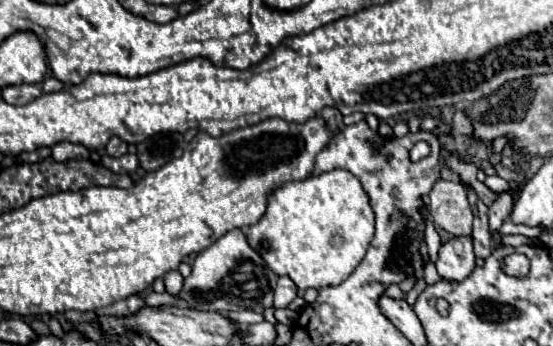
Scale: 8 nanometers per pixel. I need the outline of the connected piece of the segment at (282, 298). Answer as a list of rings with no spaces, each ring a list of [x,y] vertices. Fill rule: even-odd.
[[[279,277],[275,289],[275,307],[287,307],[297,295],[297,287],[289,277]]]

